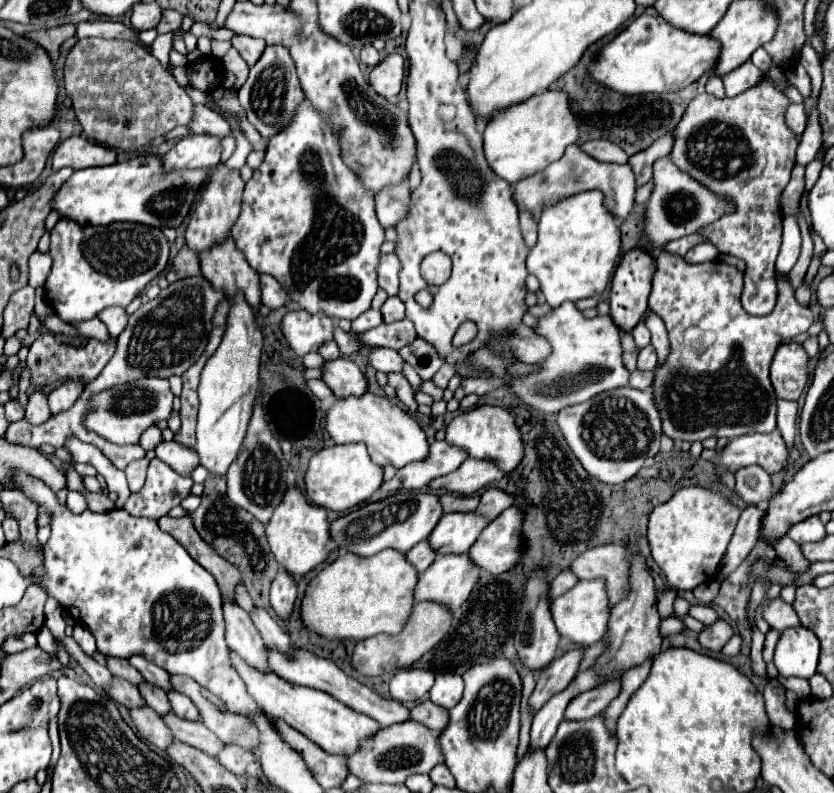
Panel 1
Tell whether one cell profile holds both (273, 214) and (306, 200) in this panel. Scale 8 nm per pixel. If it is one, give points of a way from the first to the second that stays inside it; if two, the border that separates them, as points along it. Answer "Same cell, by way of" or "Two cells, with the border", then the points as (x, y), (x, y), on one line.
Same cell, by way of (289, 205)

